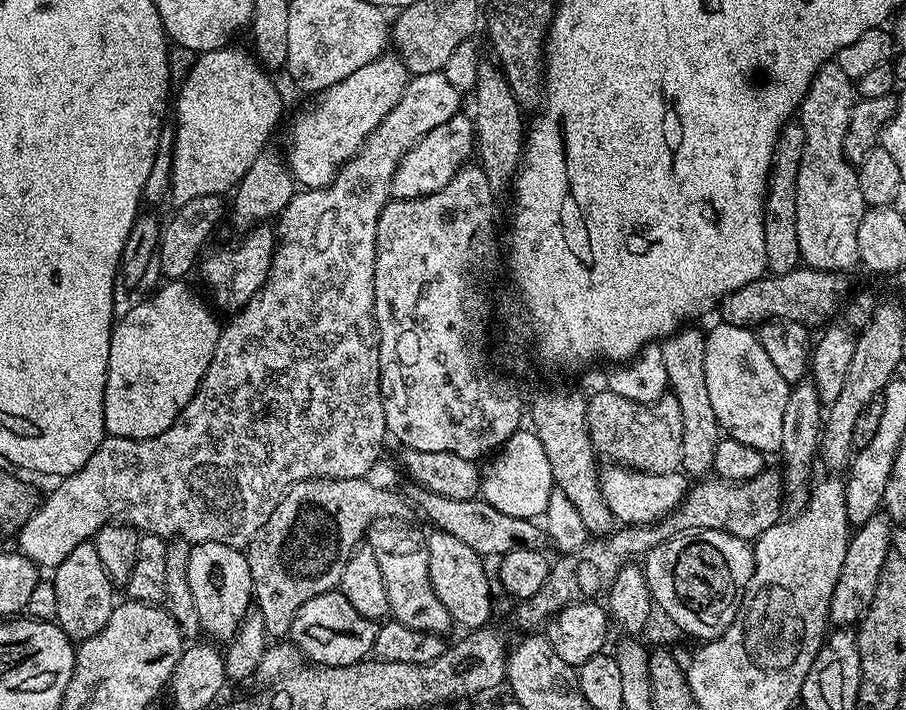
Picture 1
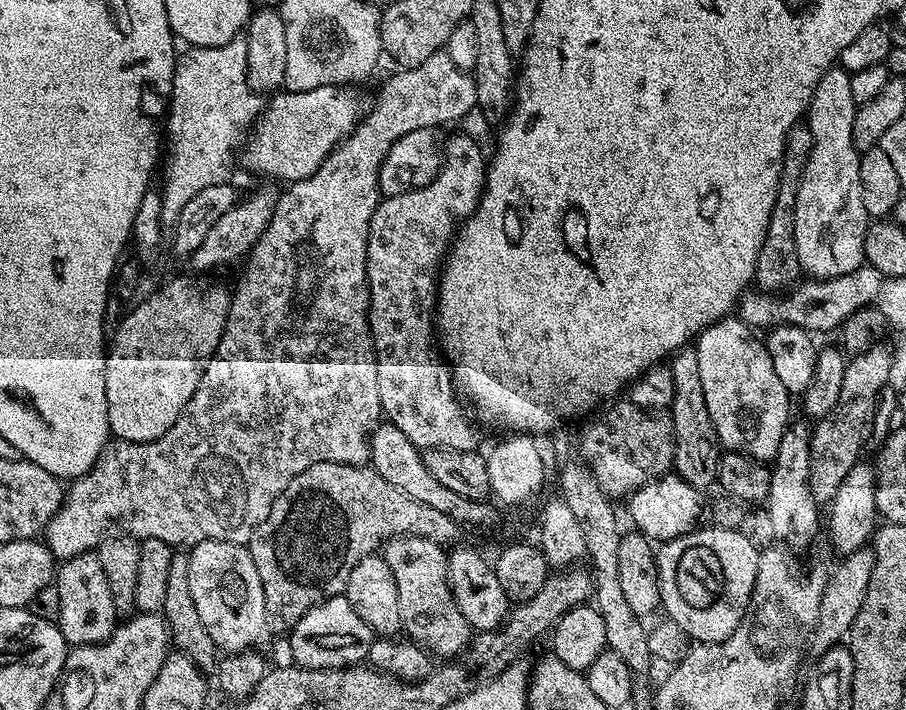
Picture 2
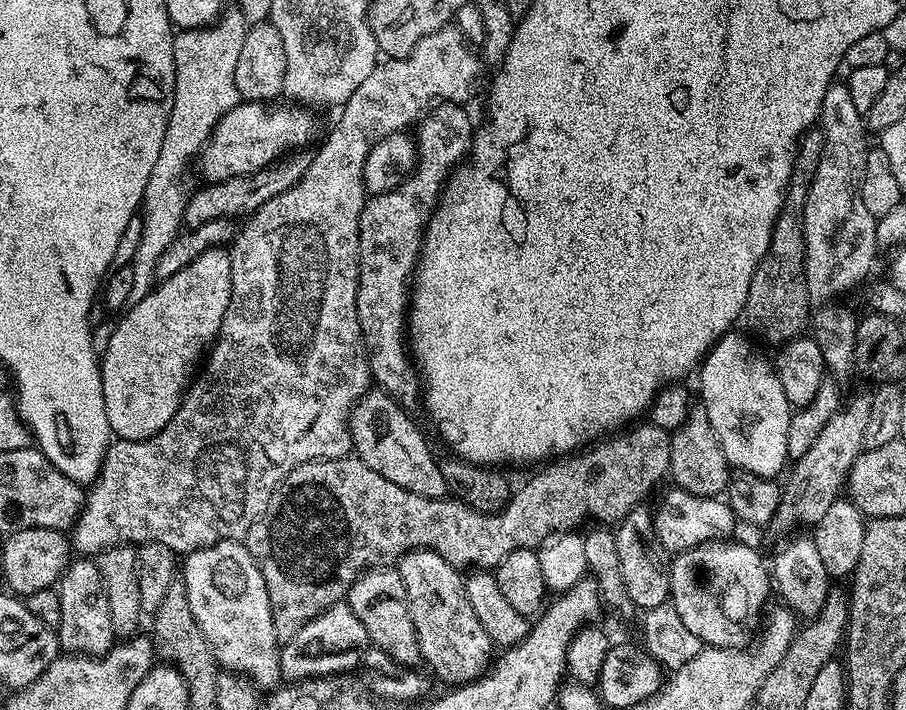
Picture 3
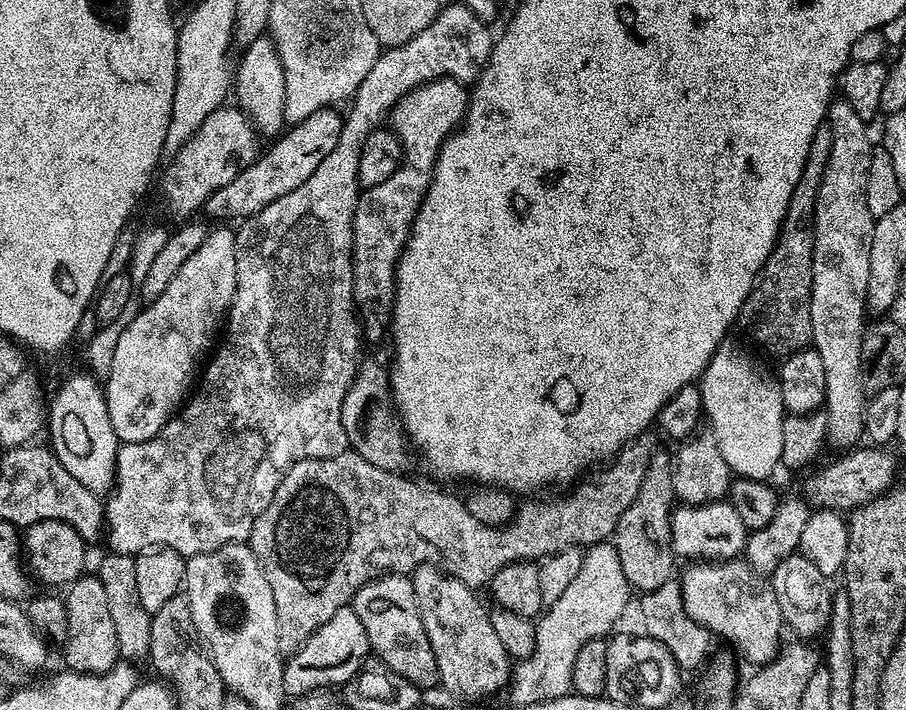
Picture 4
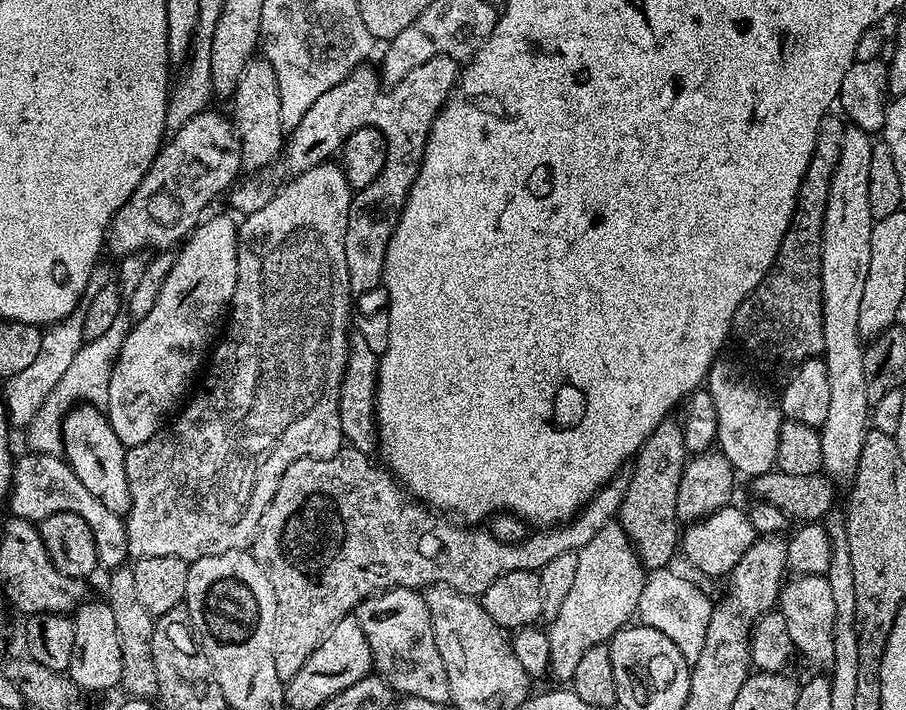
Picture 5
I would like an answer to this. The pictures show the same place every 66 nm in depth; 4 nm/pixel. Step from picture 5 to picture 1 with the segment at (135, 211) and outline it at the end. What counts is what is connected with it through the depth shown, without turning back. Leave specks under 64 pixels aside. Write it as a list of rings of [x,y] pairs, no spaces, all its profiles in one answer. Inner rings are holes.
[[[385,54],[380,59],[354,70],[342,82],[324,89],[320,105],[296,120],[292,145],[286,151],[286,163],[304,188],[325,188],[334,182],[347,160],[352,160],[378,125],[398,106],[410,83],[410,68],[399,55]]]

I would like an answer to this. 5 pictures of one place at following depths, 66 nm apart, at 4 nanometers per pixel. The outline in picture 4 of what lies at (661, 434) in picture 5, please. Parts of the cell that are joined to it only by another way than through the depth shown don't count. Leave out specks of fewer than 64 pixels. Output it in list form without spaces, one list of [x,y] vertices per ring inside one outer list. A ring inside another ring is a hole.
[[[657,451],[648,463],[646,476],[638,490],[638,496],[618,518],[618,526],[610,537],[610,543],[622,564],[622,574],[626,576],[629,589],[643,594],[653,592],[669,583],[674,553],[670,543],[668,523],[672,521],[674,497],[672,494],[672,462],[669,453]]]

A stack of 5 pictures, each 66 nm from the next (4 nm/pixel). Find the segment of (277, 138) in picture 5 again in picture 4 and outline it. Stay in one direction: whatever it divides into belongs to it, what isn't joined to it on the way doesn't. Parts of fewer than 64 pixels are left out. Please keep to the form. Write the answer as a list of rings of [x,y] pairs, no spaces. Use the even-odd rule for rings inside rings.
[[[265,34],[243,45],[240,61],[234,64],[235,103],[247,116],[249,123],[261,137],[276,138],[285,131],[286,74],[282,74],[282,62],[271,36]]]

